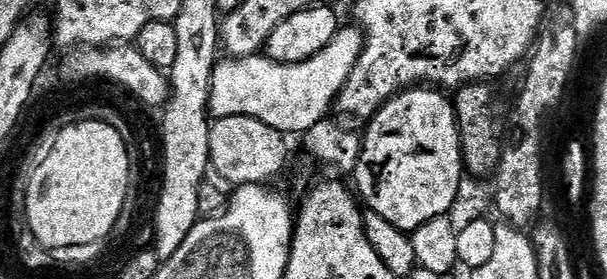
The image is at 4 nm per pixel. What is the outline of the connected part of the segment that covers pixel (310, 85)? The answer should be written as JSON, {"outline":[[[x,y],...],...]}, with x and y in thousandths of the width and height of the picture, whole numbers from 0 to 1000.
{"outline":[[[575,93],[558,104],[521,204],[499,226],[455,226],[432,190],[402,211],[372,204],[354,226],[346,308],[348,416],[422,419],[422,434],[435,434],[435,448],[466,477],[514,462],[545,409],[544,384],[547,398],[596,186],[600,129],[588,93]]]}

